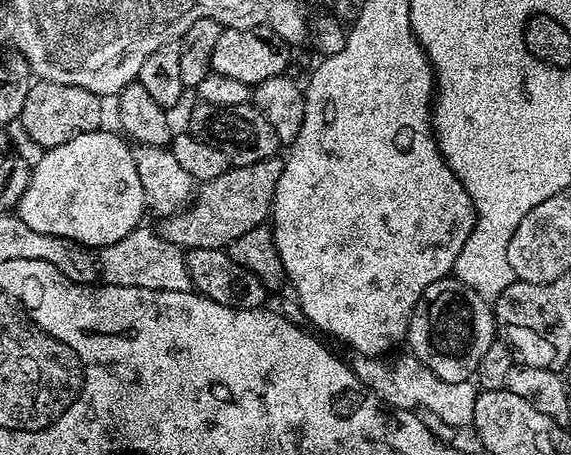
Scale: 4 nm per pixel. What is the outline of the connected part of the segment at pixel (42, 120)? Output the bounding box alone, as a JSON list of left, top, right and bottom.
[20,81,102,148]

